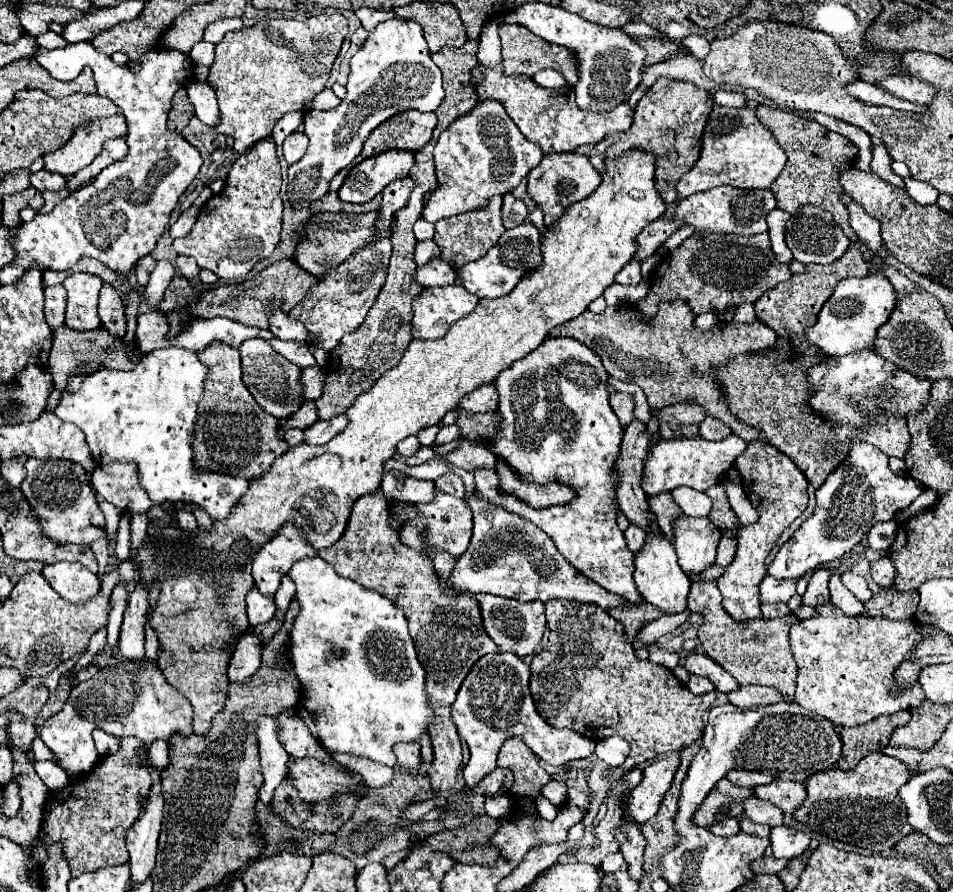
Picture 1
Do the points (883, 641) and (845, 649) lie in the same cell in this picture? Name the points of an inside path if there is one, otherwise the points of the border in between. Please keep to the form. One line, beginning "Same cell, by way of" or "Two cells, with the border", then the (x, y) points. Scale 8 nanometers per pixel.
Same cell, by way of (859, 639)

